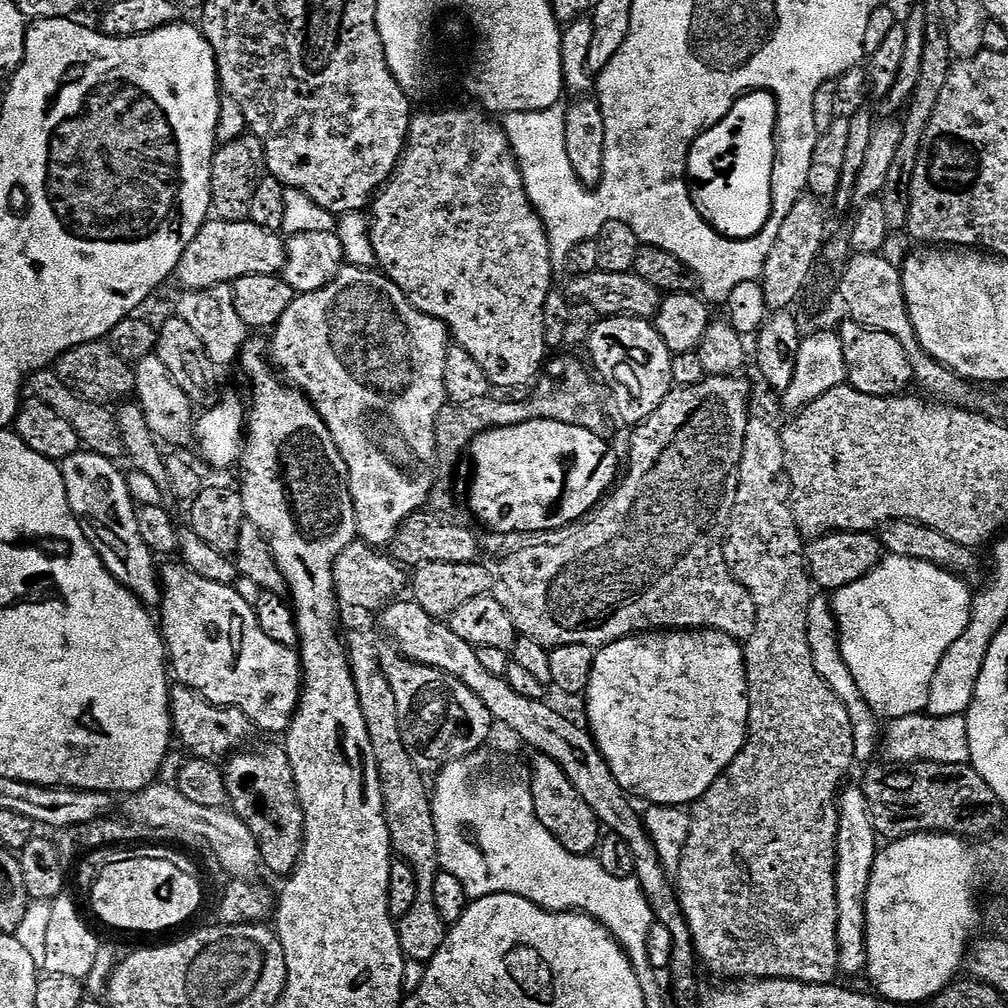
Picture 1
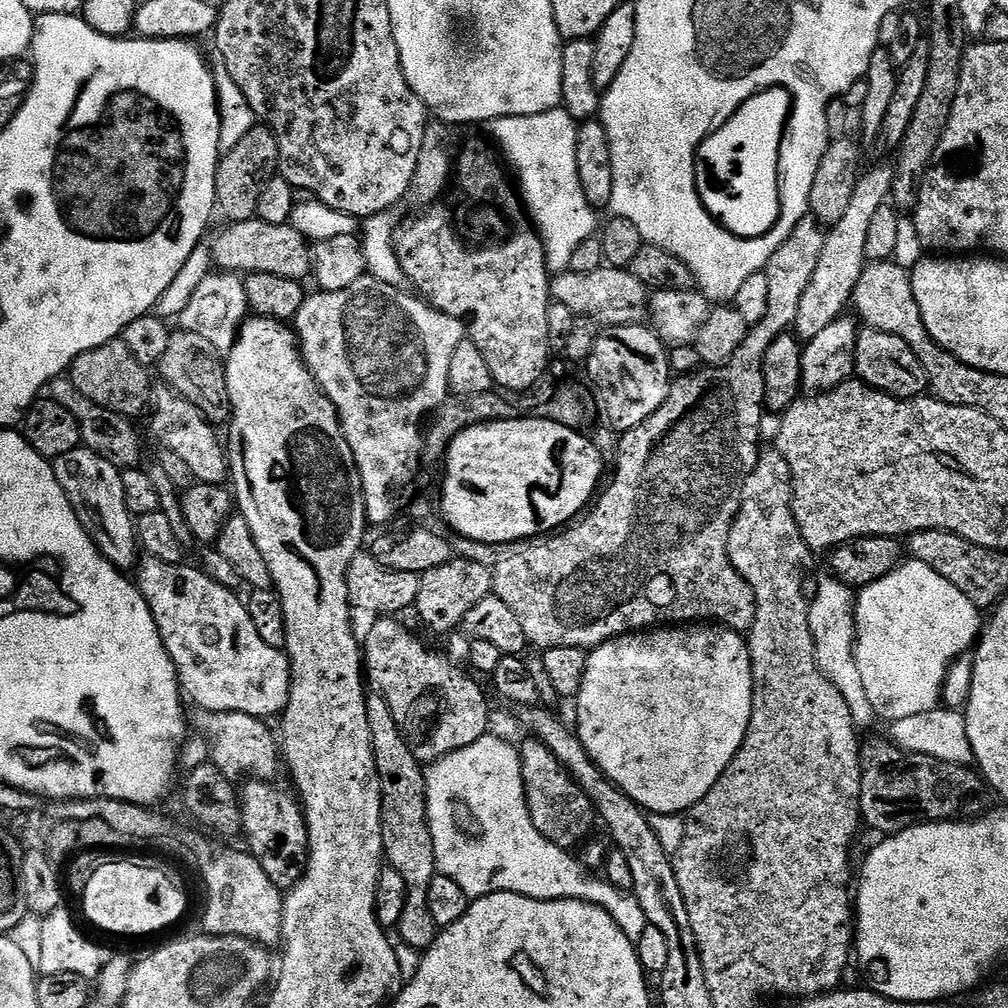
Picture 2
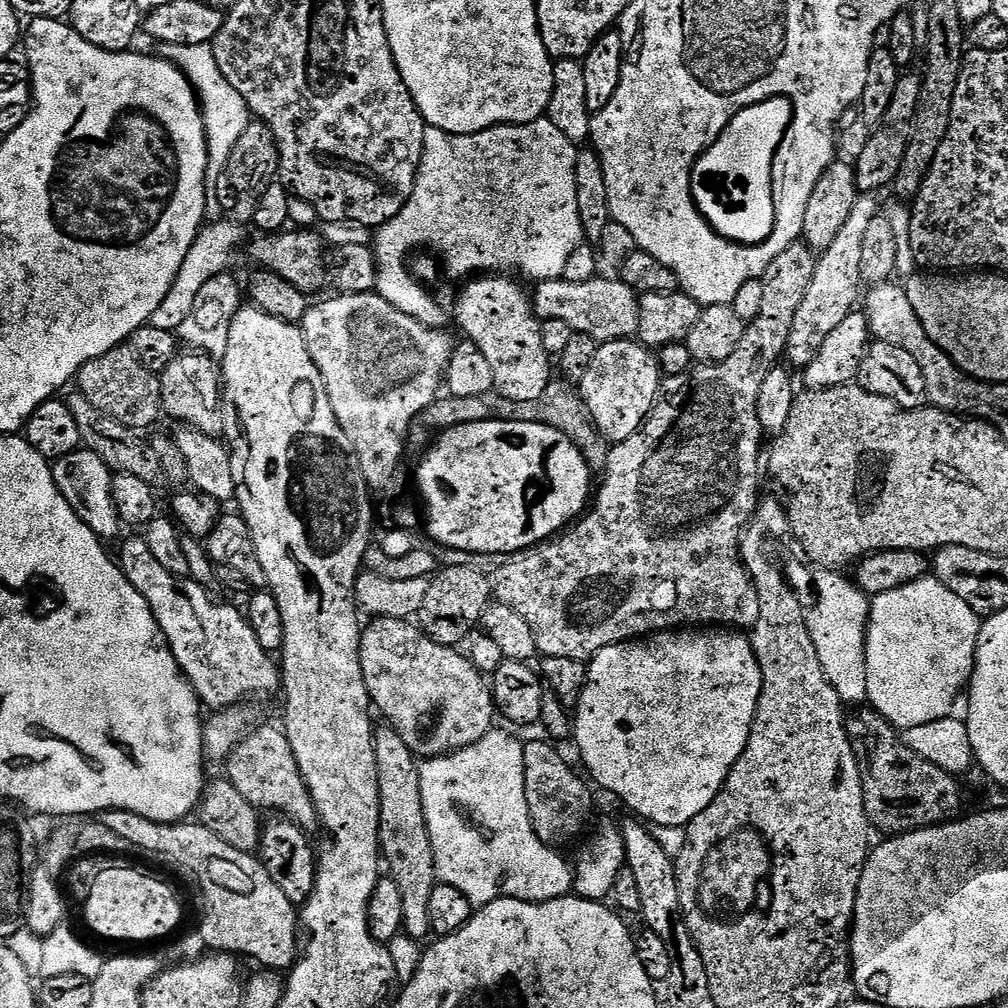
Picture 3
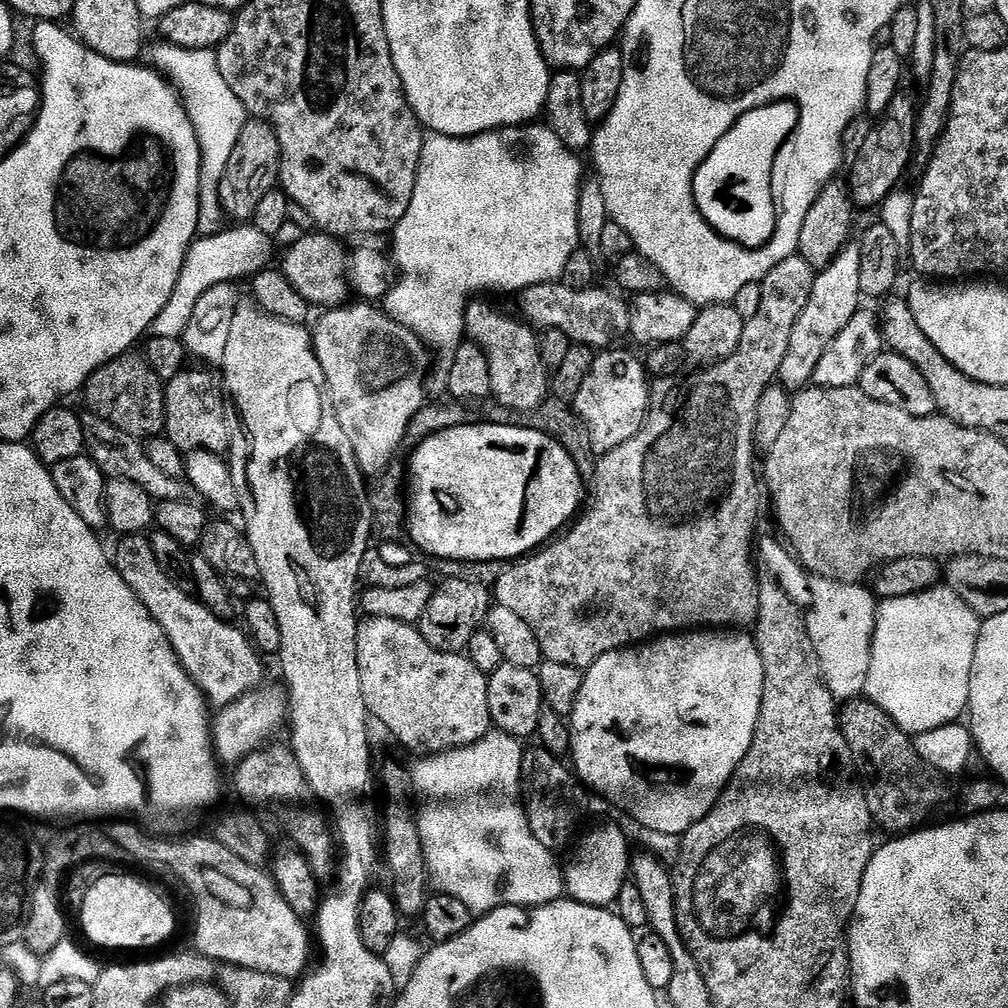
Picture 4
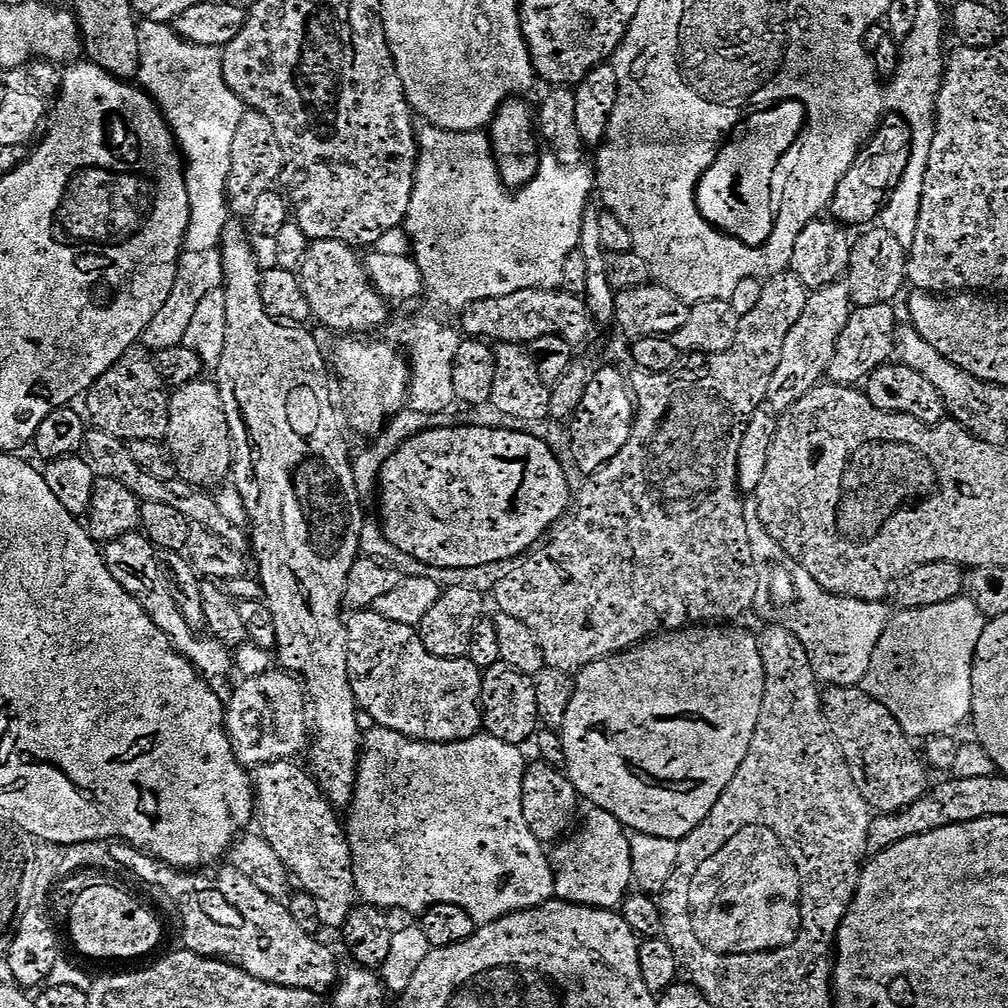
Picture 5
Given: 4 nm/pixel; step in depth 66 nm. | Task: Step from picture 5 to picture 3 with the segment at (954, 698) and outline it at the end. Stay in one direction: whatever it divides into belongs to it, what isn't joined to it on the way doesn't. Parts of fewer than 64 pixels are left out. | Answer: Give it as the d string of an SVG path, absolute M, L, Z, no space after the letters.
M935 575L871 597L866 642L867 703L898 730L947 717L976 664L982 620Z

